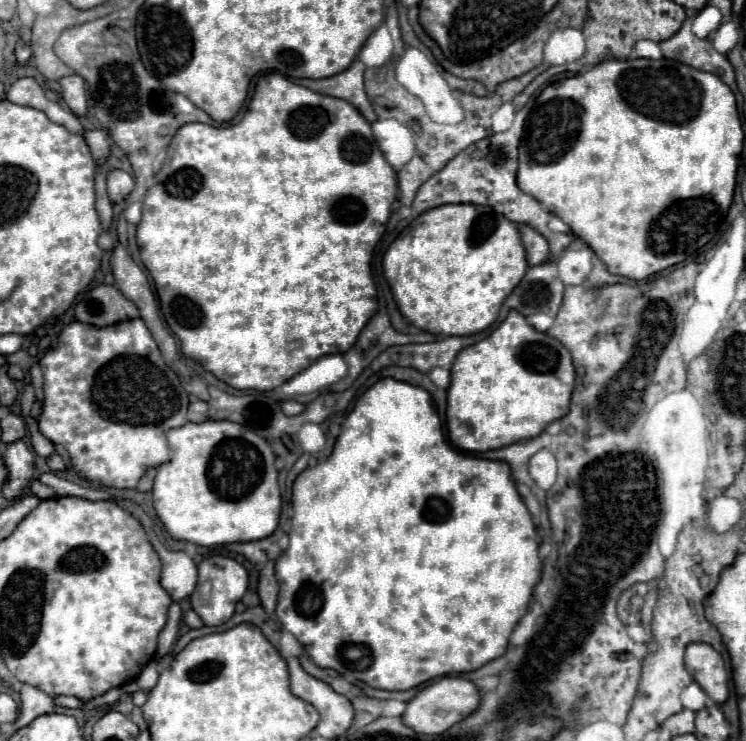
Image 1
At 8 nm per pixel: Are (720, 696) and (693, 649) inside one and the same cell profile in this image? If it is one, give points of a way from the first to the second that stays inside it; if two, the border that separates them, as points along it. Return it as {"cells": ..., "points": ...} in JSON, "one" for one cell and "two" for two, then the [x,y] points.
{"cells":"one","points":[[711,689],[710,656]]}

